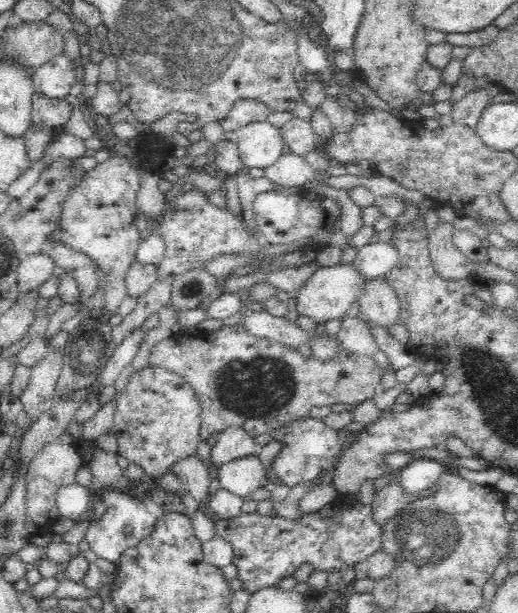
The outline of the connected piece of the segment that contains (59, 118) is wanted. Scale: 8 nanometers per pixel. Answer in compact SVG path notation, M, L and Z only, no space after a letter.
M34 92L32 97L32 125L40 129L52 129L53 135L60 133L64 123L69 121L71 104L64 99L50 98Z

